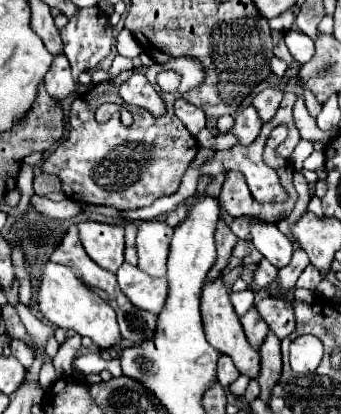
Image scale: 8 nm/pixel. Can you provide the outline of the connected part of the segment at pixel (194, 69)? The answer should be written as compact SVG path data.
M177 57L177 59L171 59L171 61L165 63L163 67L175 71L177 75L181 75L181 83L179 83L177 93L185 93L185 91L197 87L197 85L203 81L203 77L205 77L201 63L199 63L197 59L191 59L191 57Z

